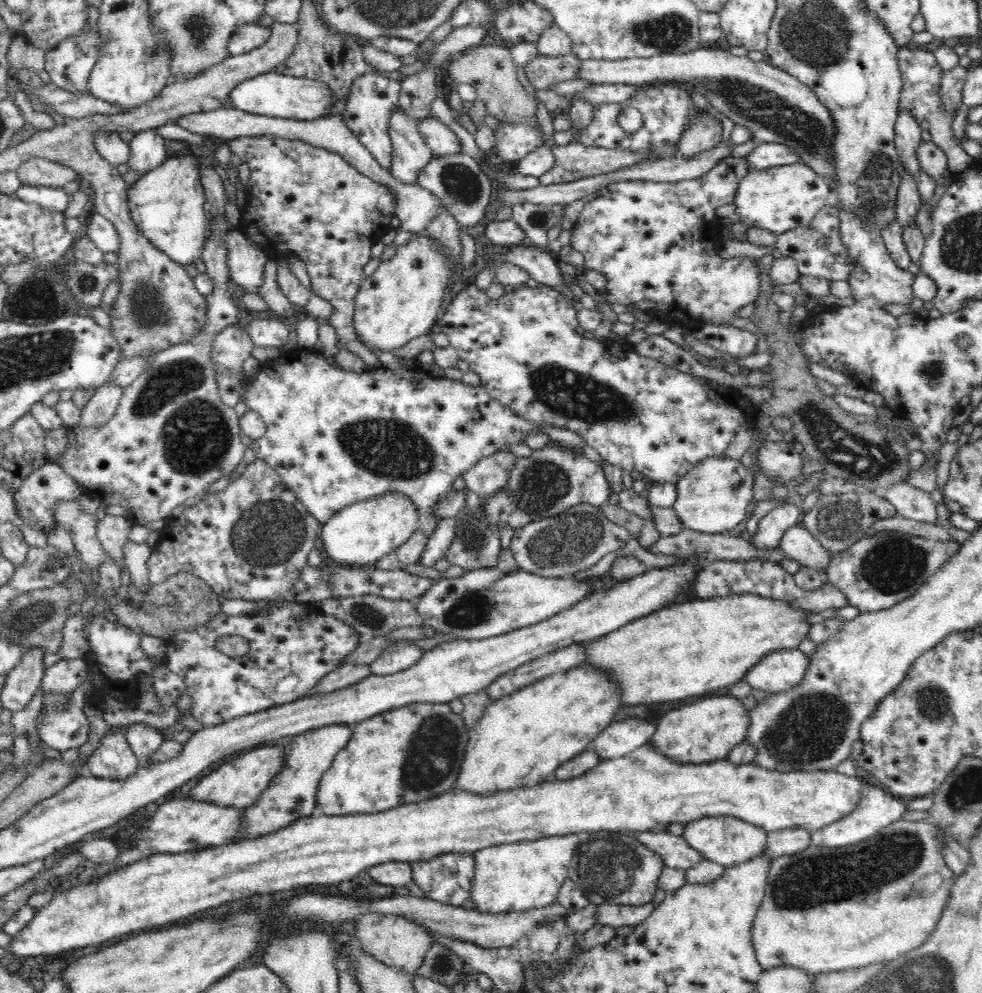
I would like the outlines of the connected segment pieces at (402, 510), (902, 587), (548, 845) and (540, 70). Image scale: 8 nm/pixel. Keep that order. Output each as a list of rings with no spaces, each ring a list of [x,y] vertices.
[[[386,492],[345,506],[332,515],[332,518],[323,523],[318,546],[326,563],[370,567],[403,545],[418,527],[419,512],[415,504],[399,492]]]
[[[884,530],[867,534],[846,550],[831,553],[826,573],[830,585],[843,592],[848,605],[856,607],[860,613],[879,612],[911,598],[959,550],[960,543],[953,538],[942,542]]]
[[[576,833],[539,838],[512,844],[489,846],[474,853],[476,874],[473,875],[470,900],[477,912],[500,914],[548,906],[556,902],[578,844]]]
[[[539,52],[525,66],[525,74],[537,90],[550,90],[558,82],[576,79],[582,62],[574,52],[560,56],[546,56]]]

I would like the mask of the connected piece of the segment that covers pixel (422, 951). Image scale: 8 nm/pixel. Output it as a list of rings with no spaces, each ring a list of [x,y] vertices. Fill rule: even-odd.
[[[372,912],[364,913],[355,922],[355,935],[360,940],[364,952],[371,954],[376,960],[400,971],[414,974],[423,963],[424,957],[433,943],[431,933],[400,915],[382,916]]]

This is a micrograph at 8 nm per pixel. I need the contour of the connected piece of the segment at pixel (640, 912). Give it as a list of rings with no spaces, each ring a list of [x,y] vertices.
[[[648,902],[643,905],[617,905],[614,903],[606,903],[597,905],[596,924],[608,925],[612,928],[620,928],[620,926],[636,926],[644,922],[656,904]]]

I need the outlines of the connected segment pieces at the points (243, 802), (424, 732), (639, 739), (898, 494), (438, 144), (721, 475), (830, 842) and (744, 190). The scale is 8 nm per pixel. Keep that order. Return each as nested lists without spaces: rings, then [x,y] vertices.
[[[266,746],[246,751],[232,762],[225,762],[213,771],[207,771],[201,780],[189,791],[194,800],[211,802],[218,806],[231,806],[238,810],[255,805],[257,798],[264,792],[273,778],[285,767],[285,747]]]
[[[411,702],[397,709],[385,710],[382,714],[376,714],[372,718],[361,721],[353,729],[352,737],[348,745],[346,745],[332,761],[328,770],[324,771],[323,777],[320,778],[318,790],[316,791],[317,808],[326,816],[340,816],[344,814],[376,814],[386,810],[392,810],[397,806],[404,804],[412,804],[414,802],[422,802],[423,800],[436,798],[443,792],[450,791],[455,788],[460,767],[465,757],[466,745],[470,738],[469,730],[464,725],[463,717],[452,712],[448,703],[428,703],[428,702]]]
[[[622,720],[610,724],[594,741],[590,748],[594,749],[601,759],[613,759],[624,756],[651,740],[656,726],[644,720]]]
[[[904,480],[890,486],[883,494],[894,505],[898,517],[936,523],[937,503],[930,497],[930,492]]]
[[[425,119],[418,125],[418,129],[425,144],[430,148],[433,157],[448,156],[451,153],[461,152],[461,143],[458,136],[440,120]]]
[[[723,455],[710,456],[675,484],[677,497],[673,509],[684,529],[704,534],[726,533],[750,517],[747,506],[753,497],[753,484],[754,471],[744,467],[740,459],[726,458]]]
[[[872,780],[867,781],[862,788],[862,798],[860,804],[846,814],[842,820],[832,822],[828,826],[811,833],[811,844],[813,847],[838,848],[838,846],[850,846],[856,842],[862,842],[876,833],[880,832],[886,826],[900,820],[902,814],[906,812],[906,804],[902,803],[897,796],[890,795],[884,790],[873,784]]]
[[[797,163],[749,172],[740,182],[733,203],[746,228],[758,226],[778,236],[797,226],[808,226],[816,213],[827,205],[826,198],[831,191],[827,180],[808,165]]]

